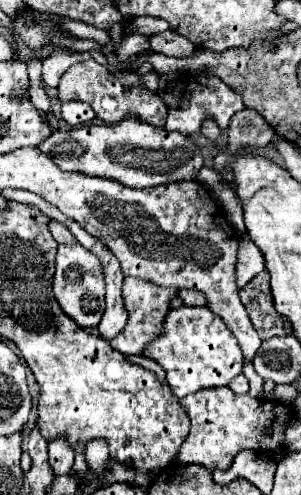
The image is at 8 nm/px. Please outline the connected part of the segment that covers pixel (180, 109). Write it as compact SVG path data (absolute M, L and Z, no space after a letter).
M198 74L198 76L190 76L190 80L184 82L184 92L182 92L182 98L178 102L178 106L172 106L168 108L168 120L166 120L166 126L164 130L168 132L180 132L184 136L192 136L192 134L200 134L202 130L202 122L212 118L222 130L228 128L230 124L230 118L240 112L244 108L242 104L242 96L236 94L228 84L224 84L220 78L216 76L204 76L204 74Z

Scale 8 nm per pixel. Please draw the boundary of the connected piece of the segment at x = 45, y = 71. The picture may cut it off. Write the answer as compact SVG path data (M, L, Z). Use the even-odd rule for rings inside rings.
M53 51L52 56L46 56L44 62L42 62L42 80L46 82L46 86L52 86L56 88L60 76L68 70L68 66L76 64L76 62L82 62L82 60L88 60L88 58L94 58L96 62L108 66L112 70L112 66L106 62L106 58L100 54L100 52L80 52L77 51Z

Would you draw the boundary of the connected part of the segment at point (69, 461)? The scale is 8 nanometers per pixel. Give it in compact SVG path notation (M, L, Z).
M64 440L50 442L48 444L48 452L50 452L50 464L52 464L56 474L68 474L72 470L74 452L72 452L72 448L66 446Z

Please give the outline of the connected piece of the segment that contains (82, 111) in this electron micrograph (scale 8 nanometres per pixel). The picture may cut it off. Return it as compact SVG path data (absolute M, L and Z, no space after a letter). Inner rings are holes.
M66 102L62 104L62 120L70 126L82 126L96 118L94 110L82 102Z

